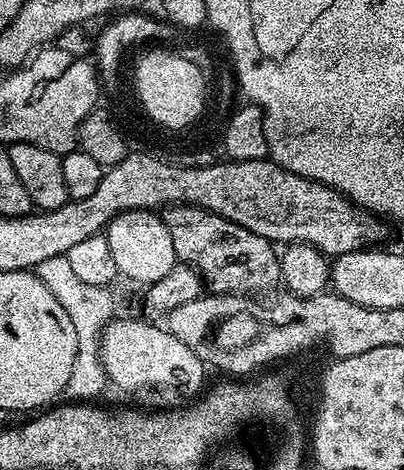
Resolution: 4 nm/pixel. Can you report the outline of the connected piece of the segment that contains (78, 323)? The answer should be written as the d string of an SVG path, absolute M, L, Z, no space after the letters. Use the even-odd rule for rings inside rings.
M64 254L52 256L34 268L34 273L46 284L58 299L58 304L69 313L73 321L76 338L76 352L73 371L66 380L63 397L67 401L93 401L108 386L104 366L100 362L100 336L108 322L115 317L114 296L108 286L85 283L72 269L70 260Z

